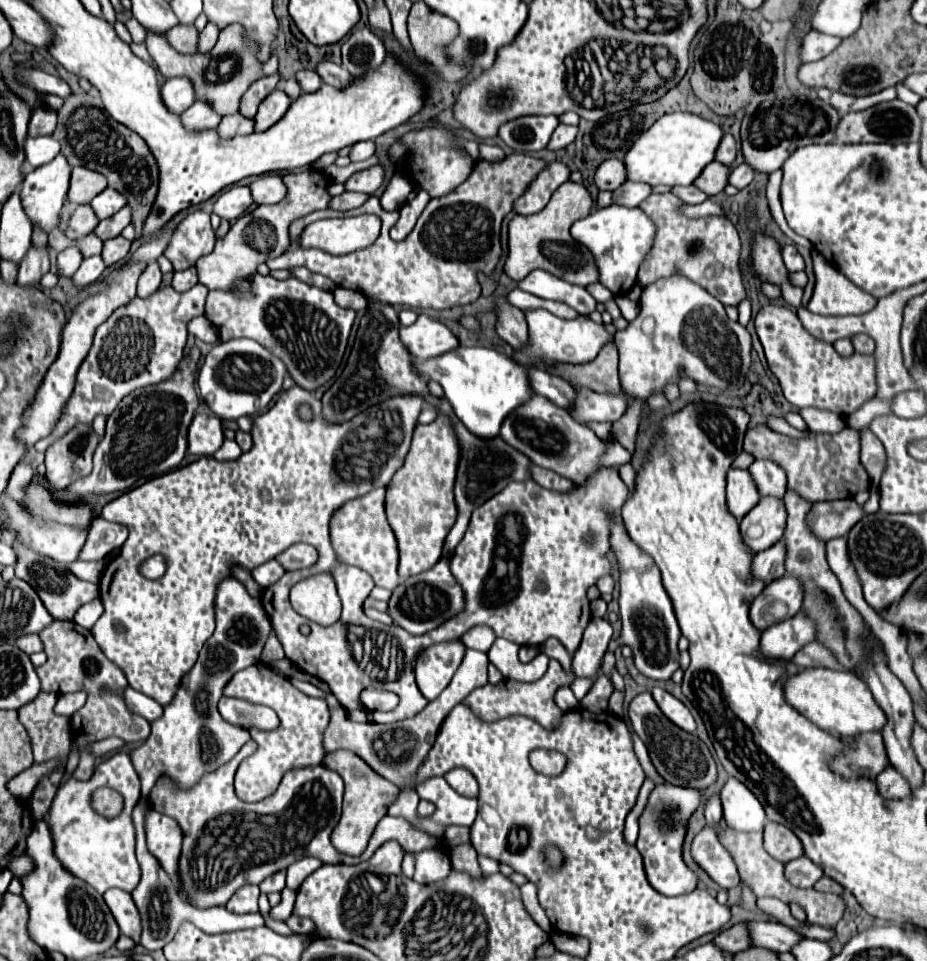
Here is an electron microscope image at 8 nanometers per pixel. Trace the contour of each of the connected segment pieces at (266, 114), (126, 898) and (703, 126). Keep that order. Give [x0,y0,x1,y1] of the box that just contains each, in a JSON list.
[[255,89,291,131],[103,889,141,943],[625,111,723,187]]

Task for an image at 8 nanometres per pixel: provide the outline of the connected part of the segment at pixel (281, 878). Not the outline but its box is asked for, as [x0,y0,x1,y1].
[259,871,285,895]

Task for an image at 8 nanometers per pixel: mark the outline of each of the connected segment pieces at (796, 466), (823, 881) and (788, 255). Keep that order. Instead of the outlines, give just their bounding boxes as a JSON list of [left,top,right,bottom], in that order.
[[743,427,869,503],[815,877,843,895],[783,245,805,271]]

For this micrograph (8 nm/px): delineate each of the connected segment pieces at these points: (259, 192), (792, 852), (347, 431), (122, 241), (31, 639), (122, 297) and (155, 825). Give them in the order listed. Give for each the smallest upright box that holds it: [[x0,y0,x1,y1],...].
[[249,175,287,205],[765,821,805,863],[91,387,423,709],[103,237,131,267],[17,635,43,655],[15,263,146,449],[145,809,183,887]]

